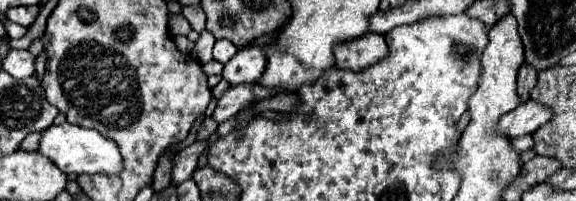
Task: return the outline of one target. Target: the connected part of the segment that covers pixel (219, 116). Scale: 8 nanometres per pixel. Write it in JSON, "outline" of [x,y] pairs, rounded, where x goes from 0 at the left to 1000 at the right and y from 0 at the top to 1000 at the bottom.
{"outline":[[[415,418],[415,428],[401,428],[377,507],[377,537],[370,557],[370,597],[377,617],[405,587],[411,567],[411,547],[418,547],[422,527],[436,517],[446,488],[467,488],[477,478],[481,458],[470,438],[457,438],[446,418]]]}

